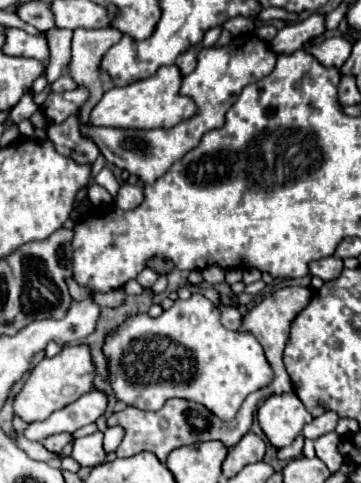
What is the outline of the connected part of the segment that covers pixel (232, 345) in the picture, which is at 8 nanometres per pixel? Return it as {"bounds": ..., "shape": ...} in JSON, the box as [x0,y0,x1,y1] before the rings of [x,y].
{"bounds":[102,294,274,420],"shape":[[[192,294],[188,300],[176,300],[174,306],[158,318],[134,314],[124,320],[110,336],[104,338],[102,352],[108,360],[108,382],[118,400],[140,410],[160,410],[166,400],[182,398],[202,404],[220,420],[232,420],[248,394],[266,388],[274,372],[264,356],[262,346],[250,332],[226,330],[220,322],[220,310],[202,294]]]}

